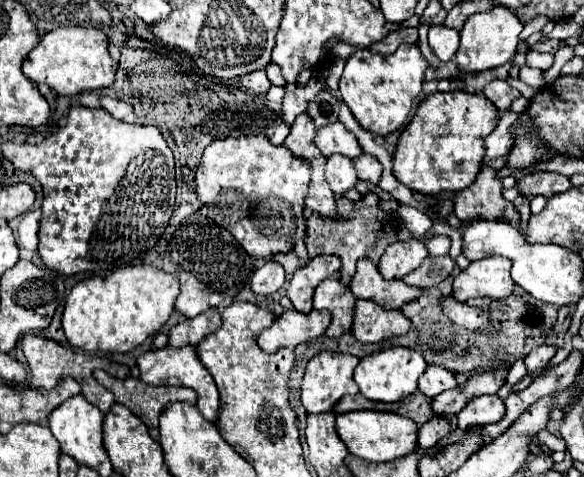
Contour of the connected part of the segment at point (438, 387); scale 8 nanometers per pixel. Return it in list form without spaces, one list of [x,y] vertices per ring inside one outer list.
[[[429,365],[419,377],[419,391],[423,391],[427,397],[435,397],[453,387],[457,387],[455,375],[439,365]]]

